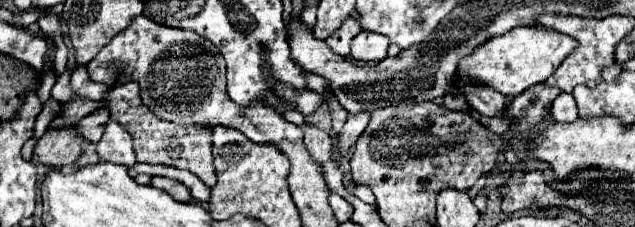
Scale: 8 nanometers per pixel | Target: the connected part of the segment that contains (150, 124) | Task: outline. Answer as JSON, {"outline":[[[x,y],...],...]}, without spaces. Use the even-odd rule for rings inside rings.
{"outline":[[[128,82],[122,86],[116,86],[110,90],[108,98],[102,98],[100,102],[92,102],[90,98],[72,98],[70,102],[64,104],[62,114],[56,116],[48,128],[52,126],[64,126],[64,122],[80,122],[86,114],[92,114],[92,108],[108,108],[110,116],[120,122],[126,132],[132,136],[132,146],[136,152],[136,162],[146,162],[146,164],[168,164],[176,168],[190,170],[196,174],[206,186],[216,184],[216,174],[212,166],[212,130],[204,126],[180,126],[174,122],[164,122],[156,118],[142,102],[140,102],[140,92],[136,82]]]}

